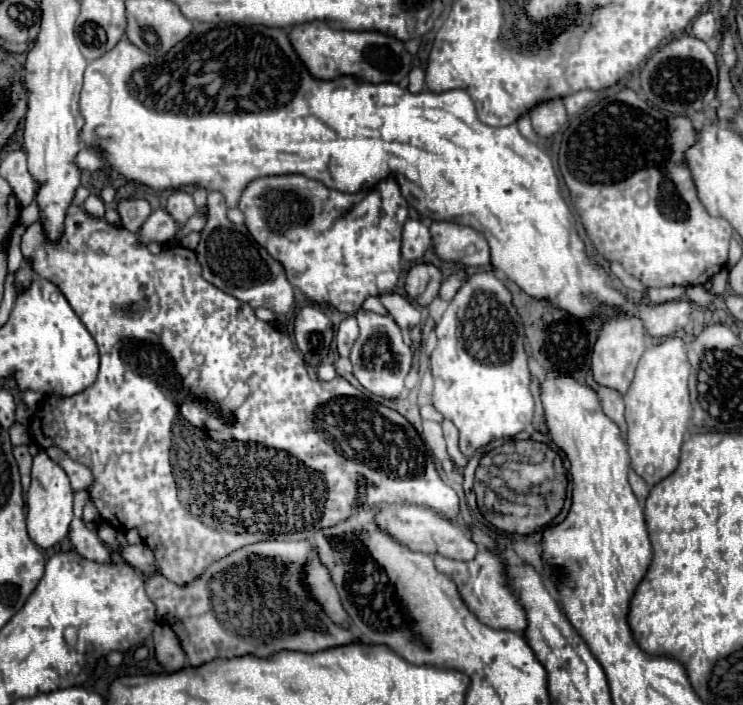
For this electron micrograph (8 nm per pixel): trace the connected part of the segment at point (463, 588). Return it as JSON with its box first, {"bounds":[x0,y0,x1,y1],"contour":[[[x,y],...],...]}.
{"bounds":[434,549,526,631],"contour":[[[480,549],[472,561],[454,561],[446,559],[442,555],[434,555],[436,569],[444,575],[448,575],[456,585],[462,601],[468,605],[468,609],[476,615],[478,621],[492,629],[508,629],[508,631],[524,631],[526,629],[526,613],[516,601],[514,593],[506,585],[504,575],[504,563],[498,555],[492,551]]]}

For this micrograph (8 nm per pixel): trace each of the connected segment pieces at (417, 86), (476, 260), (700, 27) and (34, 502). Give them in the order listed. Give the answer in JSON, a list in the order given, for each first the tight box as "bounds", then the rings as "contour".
[{"bounds":[408,67,424,93],"contour":[[[414,67],[412,71],[410,71],[410,85],[408,85],[408,89],[412,91],[412,93],[420,93],[422,89],[424,89],[424,69],[420,69],[420,67]]]},{"bounds":[430,221,490,267],"contour":[[[434,221],[430,233],[434,237],[436,253],[442,259],[466,267],[484,267],[490,263],[490,247],[480,231],[450,221]]]},{"bounds":[692,11,716,43],"contour":[[[712,11],[702,13],[694,23],[692,23],[692,35],[702,39],[704,43],[712,43],[716,35],[716,17]]]},{"bounds":[26,449,74,549],"contour":[[[40,449],[38,455],[34,457],[32,485],[28,491],[26,505],[28,505],[28,515],[26,515],[28,535],[36,545],[48,549],[48,547],[60,543],[68,535],[68,525],[72,521],[72,507],[74,507],[74,491],[70,487],[70,479],[64,473],[64,469],[60,465],[56,465],[54,461],[50,461],[50,457],[46,455],[44,449]]]}]

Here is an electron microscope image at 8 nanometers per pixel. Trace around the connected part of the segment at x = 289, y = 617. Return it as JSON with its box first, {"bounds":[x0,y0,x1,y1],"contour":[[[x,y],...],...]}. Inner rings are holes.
{"bounds":[146,541,356,665],"contour":[[[262,541],[242,547],[212,563],[202,577],[184,587],[164,579],[162,573],[146,577],[146,593],[156,605],[158,619],[170,623],[170,627],[180,637],[180,643],[190,657],[190,665],[202,665],[204,661],[212,661],[216,657],[236,657],[246,653],[268,657],[270,653],[284,649],[316,653],[352,643],[356,639],[354,633],[334,625],[322,607],[310,597],[308,587],[300,585],[300,577],[304,575],[302,569],[310,553],[310,541]]]}

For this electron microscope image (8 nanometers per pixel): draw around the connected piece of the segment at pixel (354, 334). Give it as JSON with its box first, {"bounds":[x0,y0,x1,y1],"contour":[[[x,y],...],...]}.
{"bounds":[336,315,358,357],"contour":[[[350,315],[340,323],[340,327],[336,331],[336,345],[338,345],[340,357],[350,355],[350,349],[356,339],[358,339],[358,323],[356,323],[356,317]]]}

